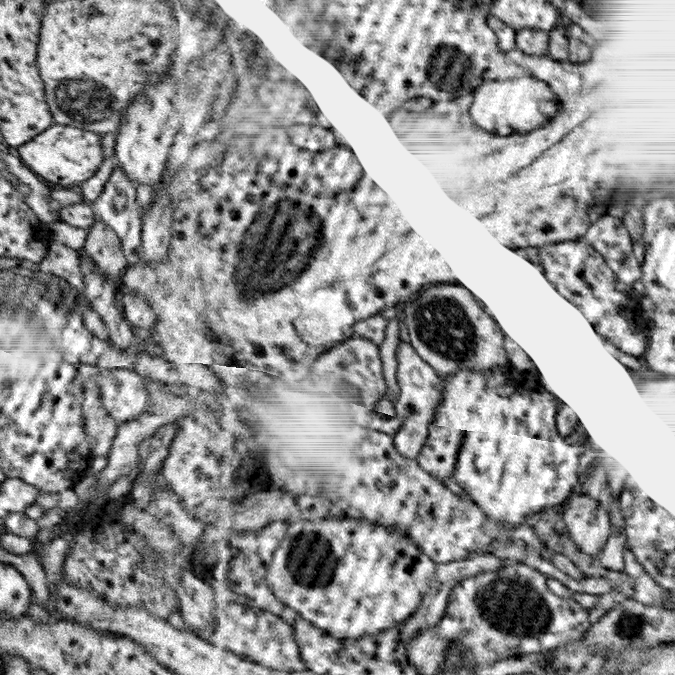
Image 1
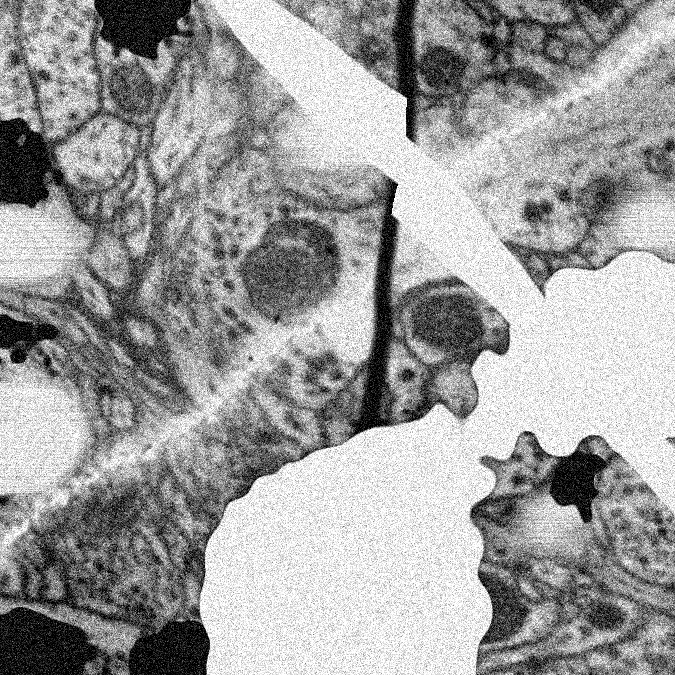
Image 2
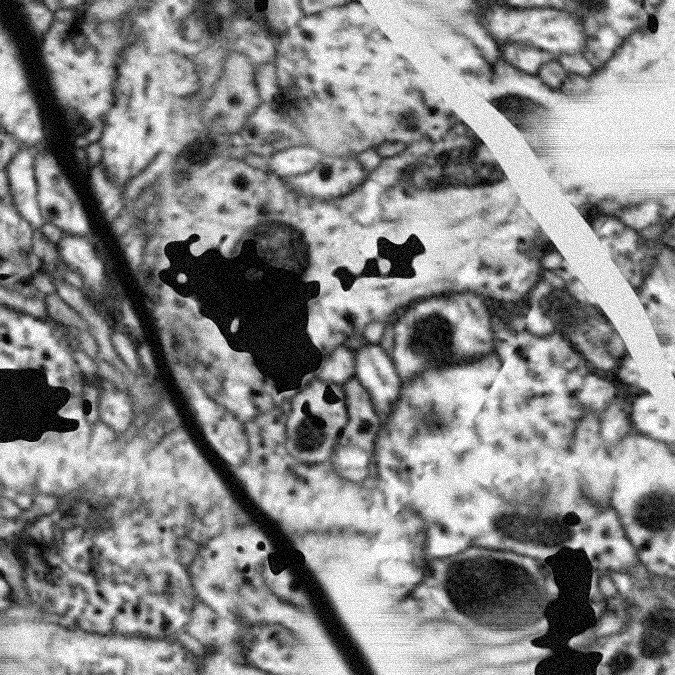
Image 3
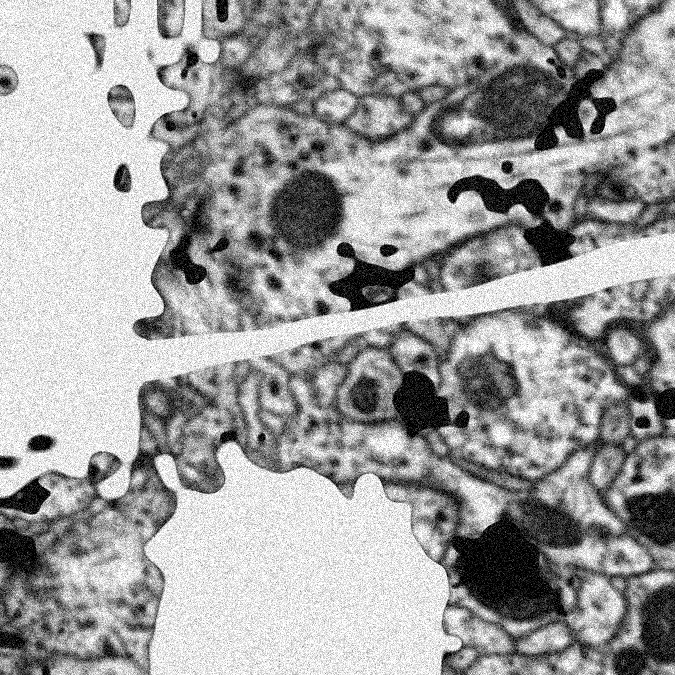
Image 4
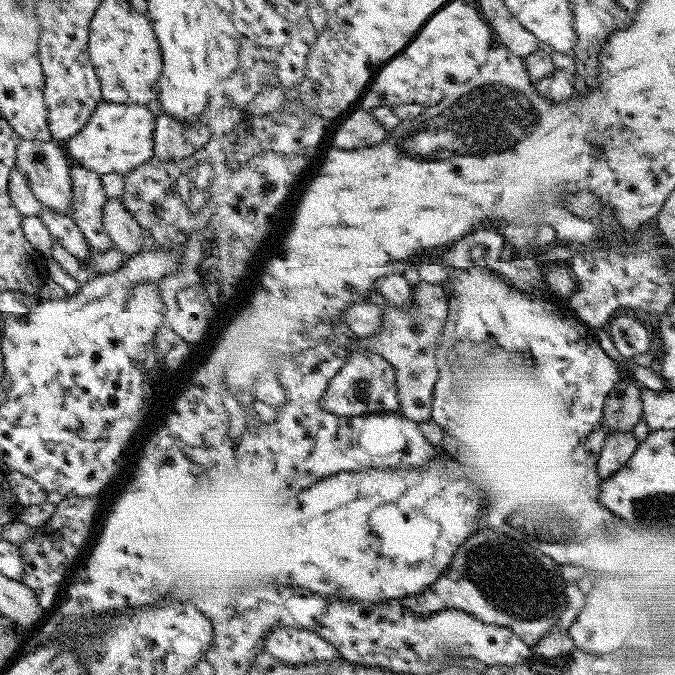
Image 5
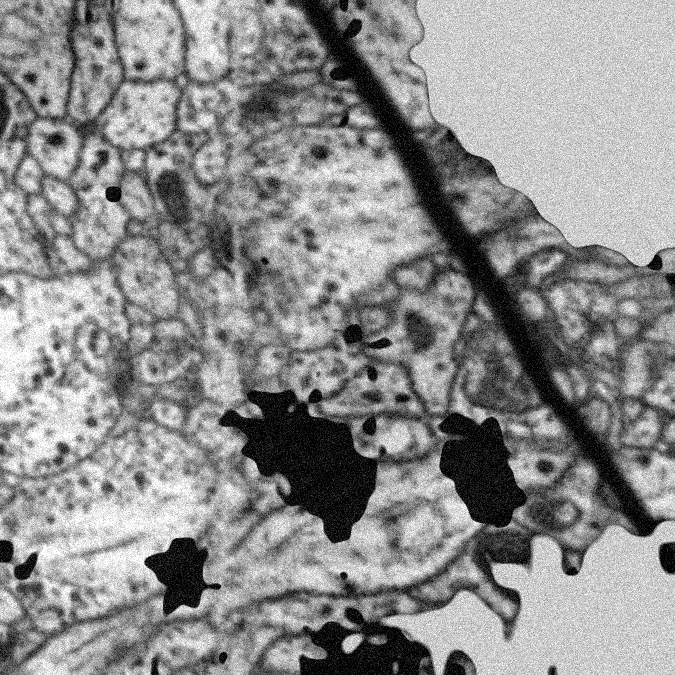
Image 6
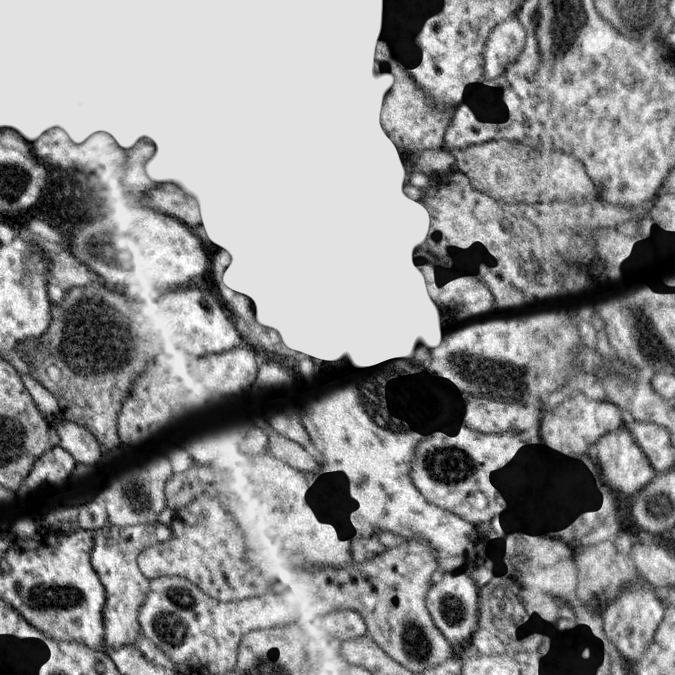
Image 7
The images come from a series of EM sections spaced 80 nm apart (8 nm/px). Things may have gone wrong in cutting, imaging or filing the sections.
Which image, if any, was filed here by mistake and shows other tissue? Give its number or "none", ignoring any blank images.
7

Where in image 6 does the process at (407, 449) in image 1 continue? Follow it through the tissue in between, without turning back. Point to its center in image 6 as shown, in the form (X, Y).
(445, 309)

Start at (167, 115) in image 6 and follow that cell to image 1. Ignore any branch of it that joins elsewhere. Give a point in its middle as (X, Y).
(64, 155)

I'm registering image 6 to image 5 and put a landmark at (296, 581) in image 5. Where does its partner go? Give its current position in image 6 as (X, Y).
(298, 585)

